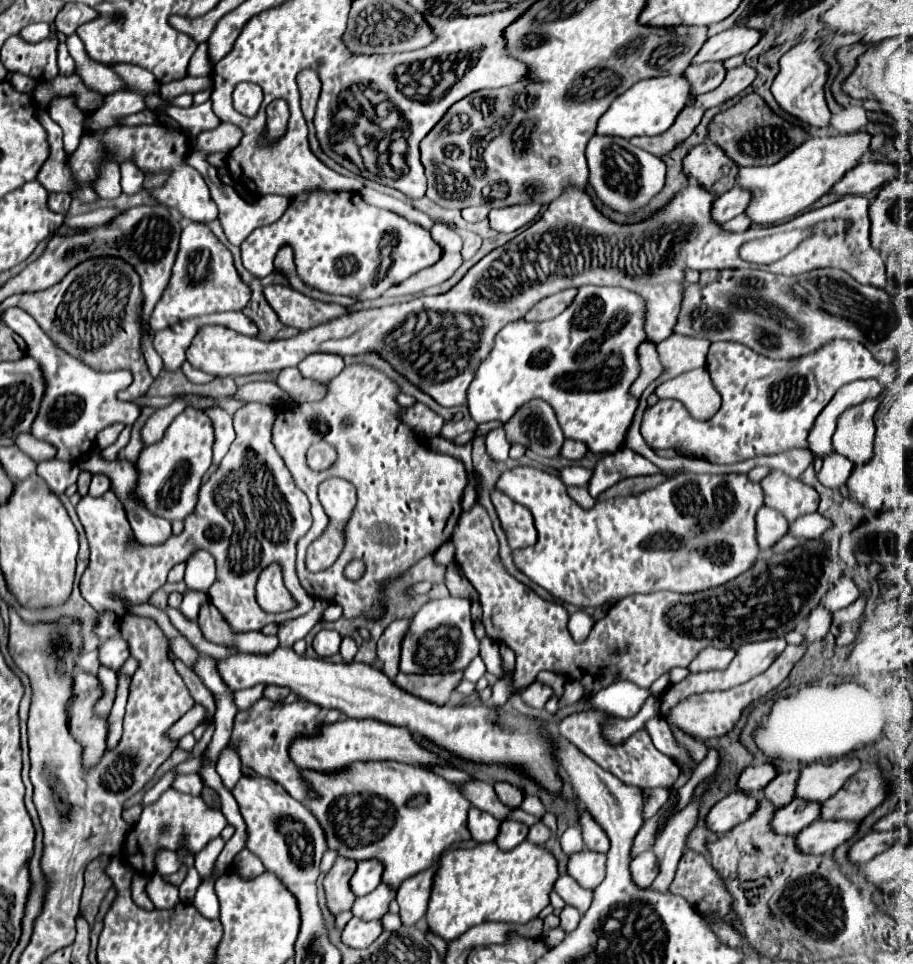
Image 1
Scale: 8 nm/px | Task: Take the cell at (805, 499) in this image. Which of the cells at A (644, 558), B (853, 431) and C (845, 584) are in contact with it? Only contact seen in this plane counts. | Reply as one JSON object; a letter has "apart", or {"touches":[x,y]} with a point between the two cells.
{"A":{"touches":[763,494]},"B":"apart","C":"apart"}

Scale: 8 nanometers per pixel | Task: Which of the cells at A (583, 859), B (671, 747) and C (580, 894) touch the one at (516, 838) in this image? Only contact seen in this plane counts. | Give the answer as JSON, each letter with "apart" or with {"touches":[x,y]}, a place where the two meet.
{"A":"apart","B":"apart","C":"apart"}

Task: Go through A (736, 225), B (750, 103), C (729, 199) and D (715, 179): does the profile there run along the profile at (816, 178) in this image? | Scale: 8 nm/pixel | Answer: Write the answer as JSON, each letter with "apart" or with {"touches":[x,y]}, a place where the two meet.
{"A":{"touches":[748,217]},"B":{"touches":[774,162]},"C":{"touches":[748,193]},"D":{"touches":[736,175]}}

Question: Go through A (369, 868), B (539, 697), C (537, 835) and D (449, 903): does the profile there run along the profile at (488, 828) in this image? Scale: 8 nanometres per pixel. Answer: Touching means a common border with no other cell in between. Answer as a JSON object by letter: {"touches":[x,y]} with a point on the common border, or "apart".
{"A":"apart","B":"apart","C":"apart","D":{"touches":[485,842]}}

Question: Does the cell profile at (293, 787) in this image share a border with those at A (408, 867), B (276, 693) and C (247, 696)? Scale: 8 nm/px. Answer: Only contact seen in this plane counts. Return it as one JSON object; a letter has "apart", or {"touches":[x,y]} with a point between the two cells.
{"A":{"touches":[306,785]},"B":{"touches":[270,700]},"C":{"touches":[250,704]}}

